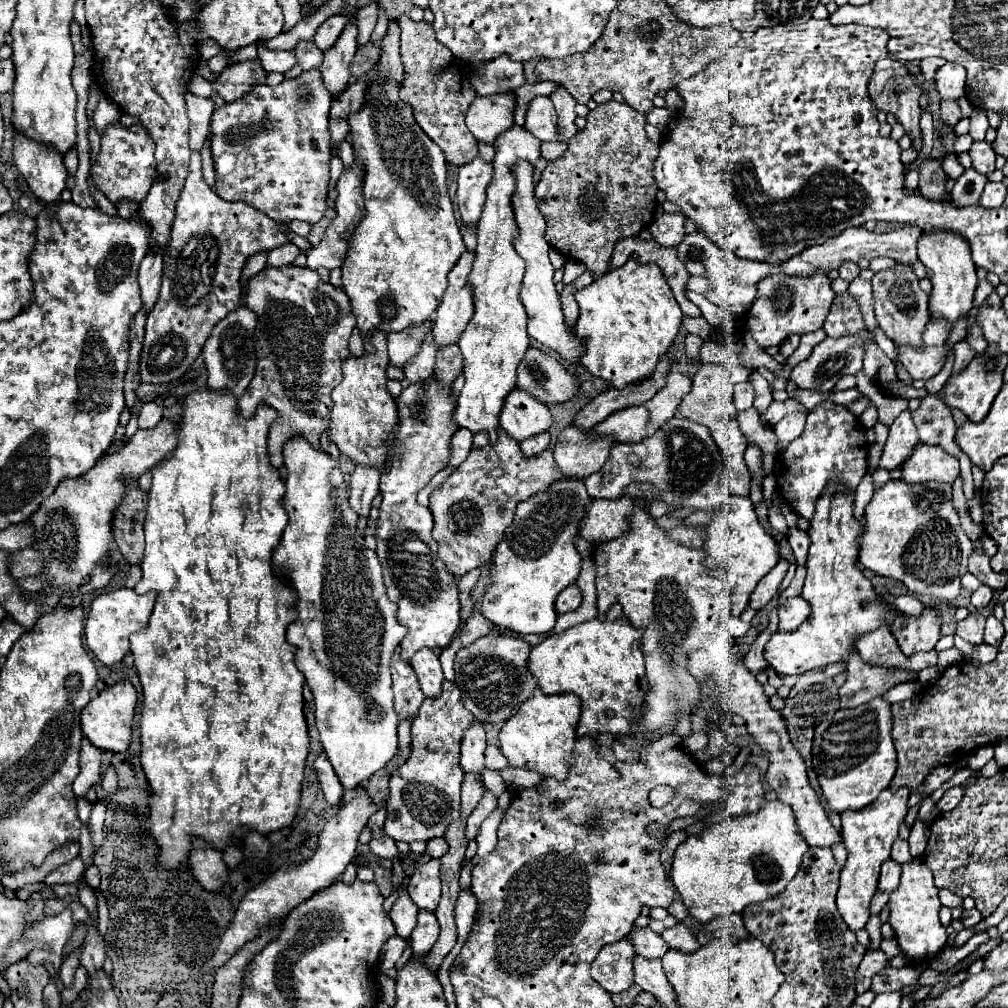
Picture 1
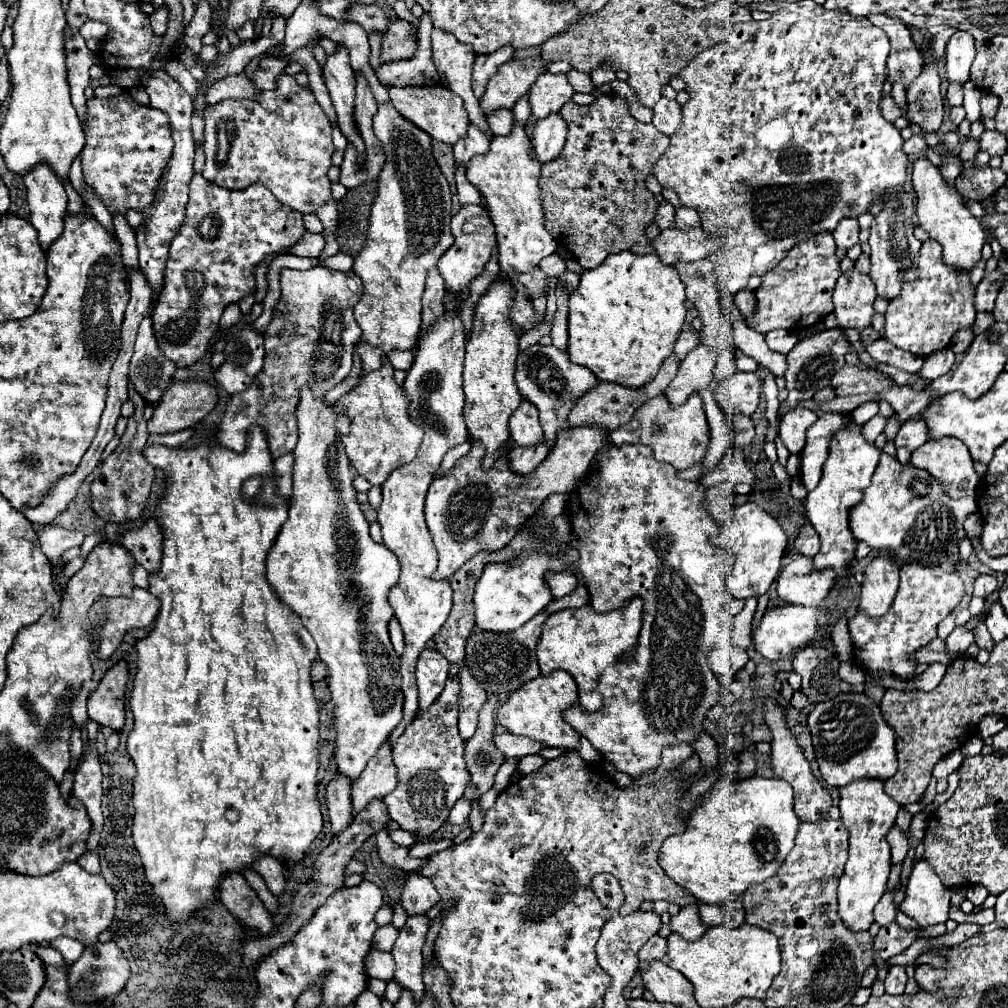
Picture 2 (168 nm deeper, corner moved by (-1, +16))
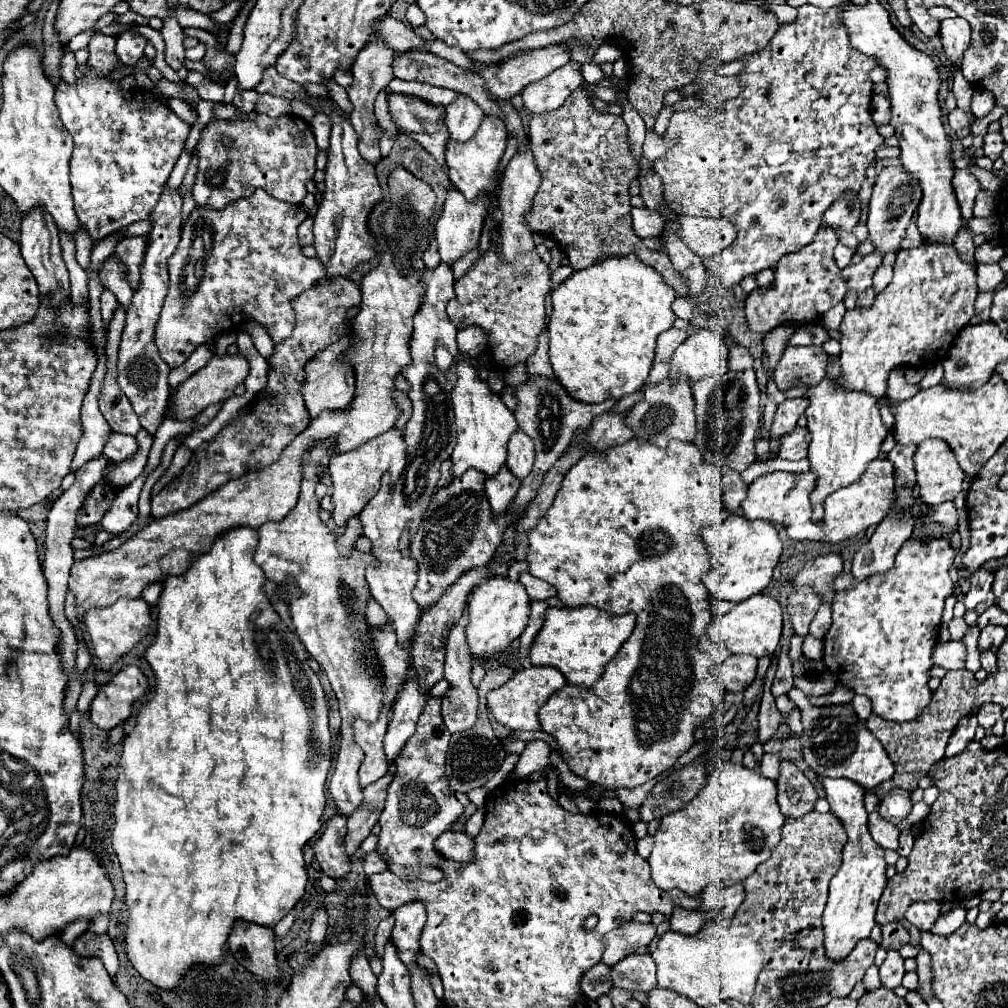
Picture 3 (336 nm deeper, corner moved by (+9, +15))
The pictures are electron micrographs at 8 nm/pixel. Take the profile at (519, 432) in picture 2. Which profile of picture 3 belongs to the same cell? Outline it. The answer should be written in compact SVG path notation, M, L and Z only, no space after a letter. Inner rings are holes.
M518 429L518 433L514 433L514 437L510 439L508 445L508 459L506 459L506 467L510 469L510 473L516 479L526 479L528 473L532 471L532 463L534 463L534 443L530 441L530 437L526 437L526 433L522 433Z

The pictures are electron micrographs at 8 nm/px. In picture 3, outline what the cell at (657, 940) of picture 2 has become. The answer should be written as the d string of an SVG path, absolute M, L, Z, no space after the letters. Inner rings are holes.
M648 953L628 955L612 969L612 983L620 989L648 993L656 987L656 965Z

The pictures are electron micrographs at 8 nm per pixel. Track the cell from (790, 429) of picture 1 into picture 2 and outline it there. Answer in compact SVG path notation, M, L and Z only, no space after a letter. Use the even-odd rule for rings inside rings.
M796 406L782 416L778 436L784 442L784 446L796 454L800 452L800 448L804 448L804 432L814 422L816 422L816 412Z

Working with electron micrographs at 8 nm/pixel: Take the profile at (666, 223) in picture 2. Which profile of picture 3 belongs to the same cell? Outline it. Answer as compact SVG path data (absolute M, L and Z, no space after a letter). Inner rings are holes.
M632 209L632 229L640 239L646 237L660 237L660 233L664 231L664 221L660 217L658 211L650 211L650 209Z

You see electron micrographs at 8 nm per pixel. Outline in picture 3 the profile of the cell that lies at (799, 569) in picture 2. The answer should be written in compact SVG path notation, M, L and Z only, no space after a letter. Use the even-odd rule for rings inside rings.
M828 553L822 557L816 557L804 565L804 569L794 579L794 589L800 589L804 585L814 587L820 597L828 603L834 599L832 581L836 575L842 573L842 557L840 553Z

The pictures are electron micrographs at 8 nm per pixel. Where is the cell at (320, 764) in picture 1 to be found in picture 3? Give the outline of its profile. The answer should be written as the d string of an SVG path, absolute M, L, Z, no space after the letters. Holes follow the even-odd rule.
M336 815L332 821L328 821L322 837L314 845L322 871L336 881L350 873L350 855L344 849L344 837L346 819L342 815Z

